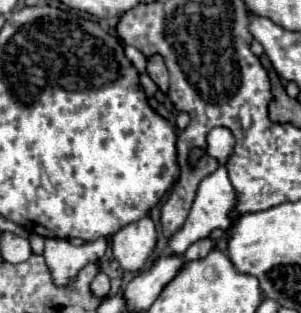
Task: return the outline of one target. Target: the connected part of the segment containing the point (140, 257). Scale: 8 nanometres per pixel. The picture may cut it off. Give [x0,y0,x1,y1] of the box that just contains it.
[112,216,156,272]

